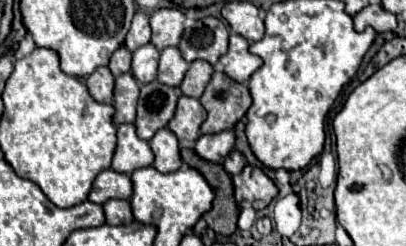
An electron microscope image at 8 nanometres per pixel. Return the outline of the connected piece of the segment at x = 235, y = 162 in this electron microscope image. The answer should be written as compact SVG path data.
M230 151L230 155L226 155L226 159L224 159L224 171L228 175L236 175L238 171L242 171L242 167L244 167L244 159L242 159L240 151Z

